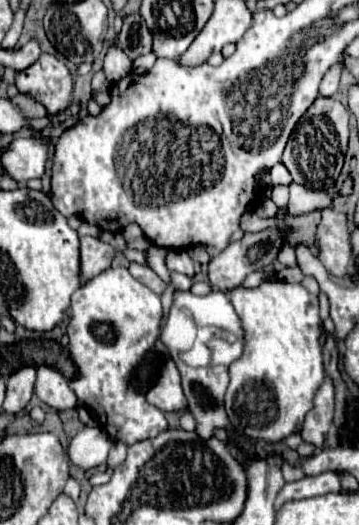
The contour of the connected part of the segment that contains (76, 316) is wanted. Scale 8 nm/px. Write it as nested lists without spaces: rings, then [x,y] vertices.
[[[121,266],[107,268],[99,276],[93,276],[71,296],[67,336],[77,376],[69,386],[79,402],[97,416],[97,424],[109,438],[121,440],[127,446],[149,440],[169,428],[165,412],[149,404],[145,396],[131,386],[133,368],[159,338],[161,314],[159,296]]]

